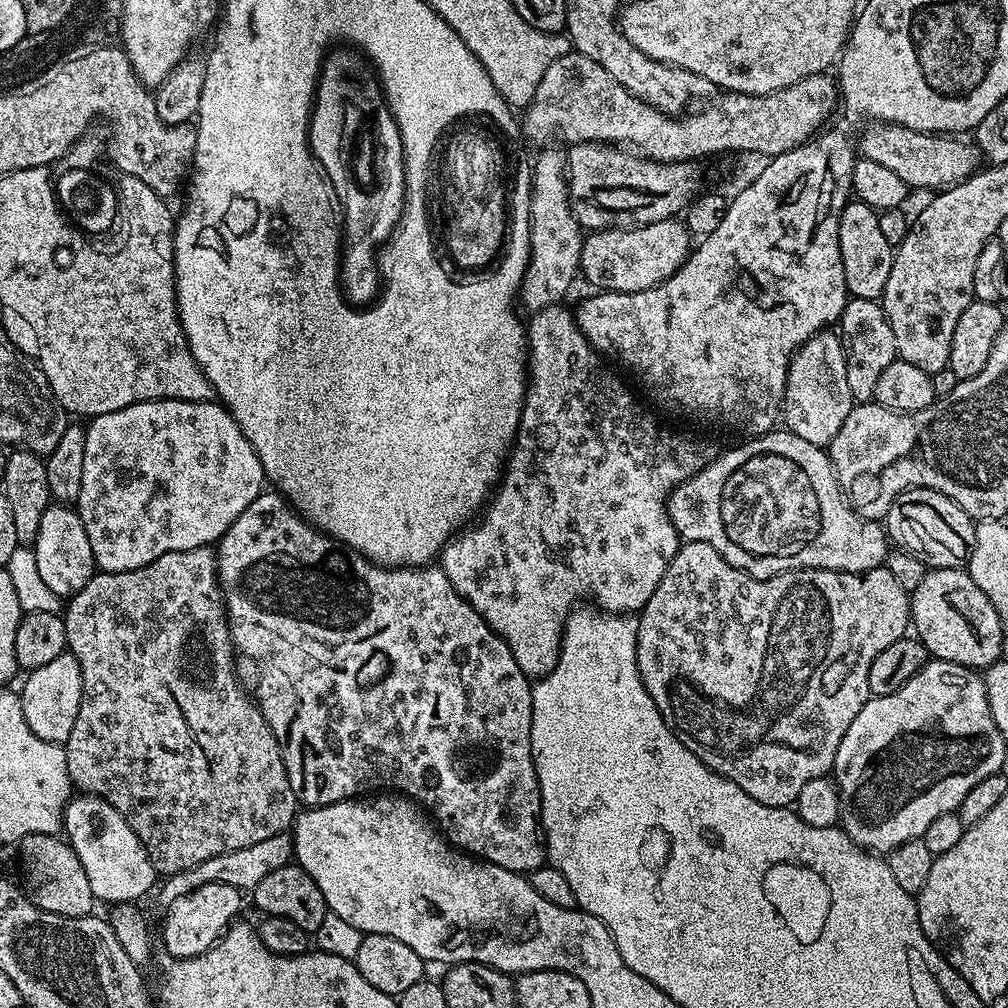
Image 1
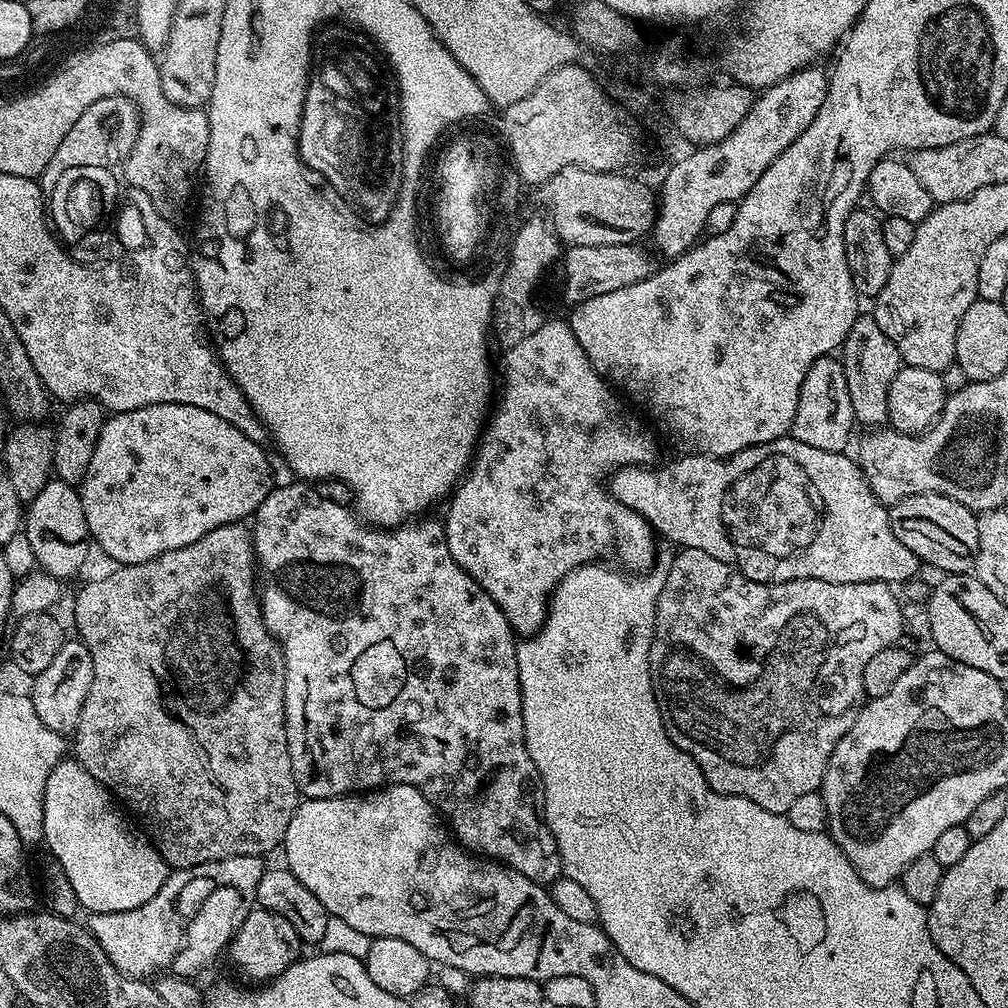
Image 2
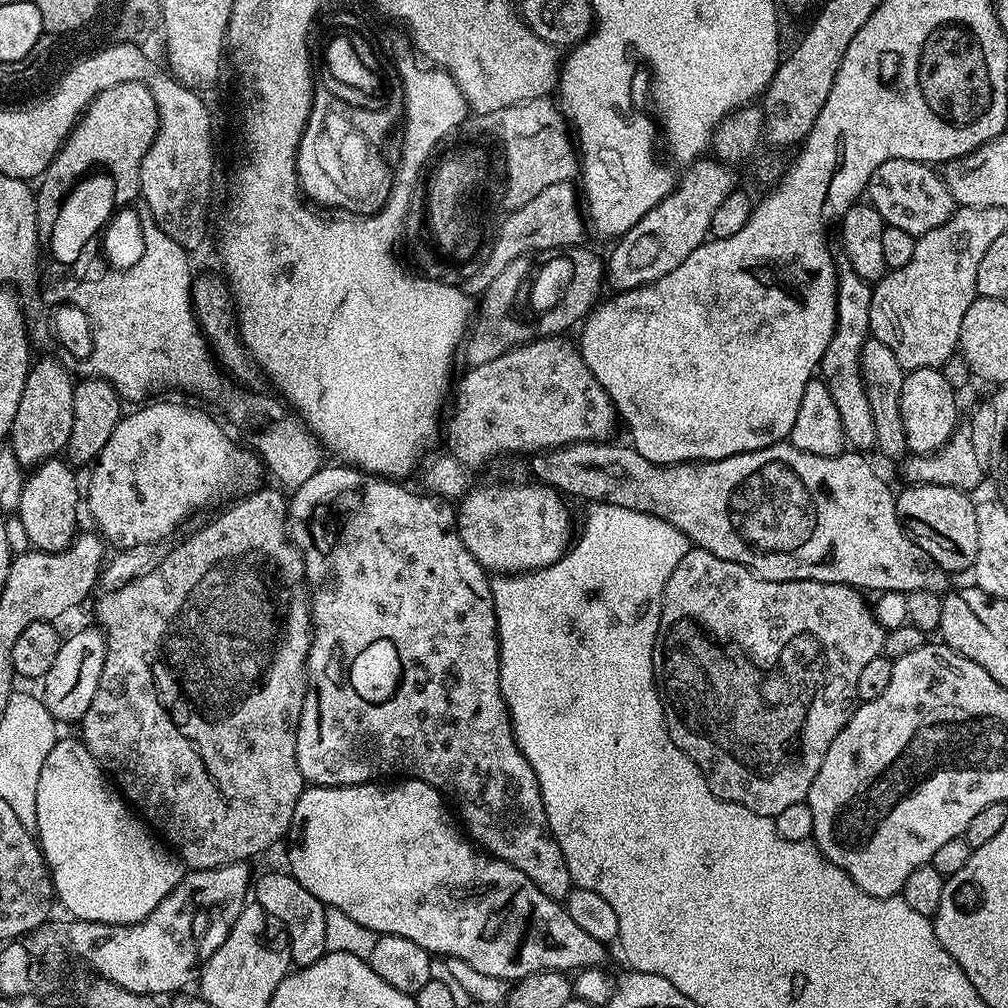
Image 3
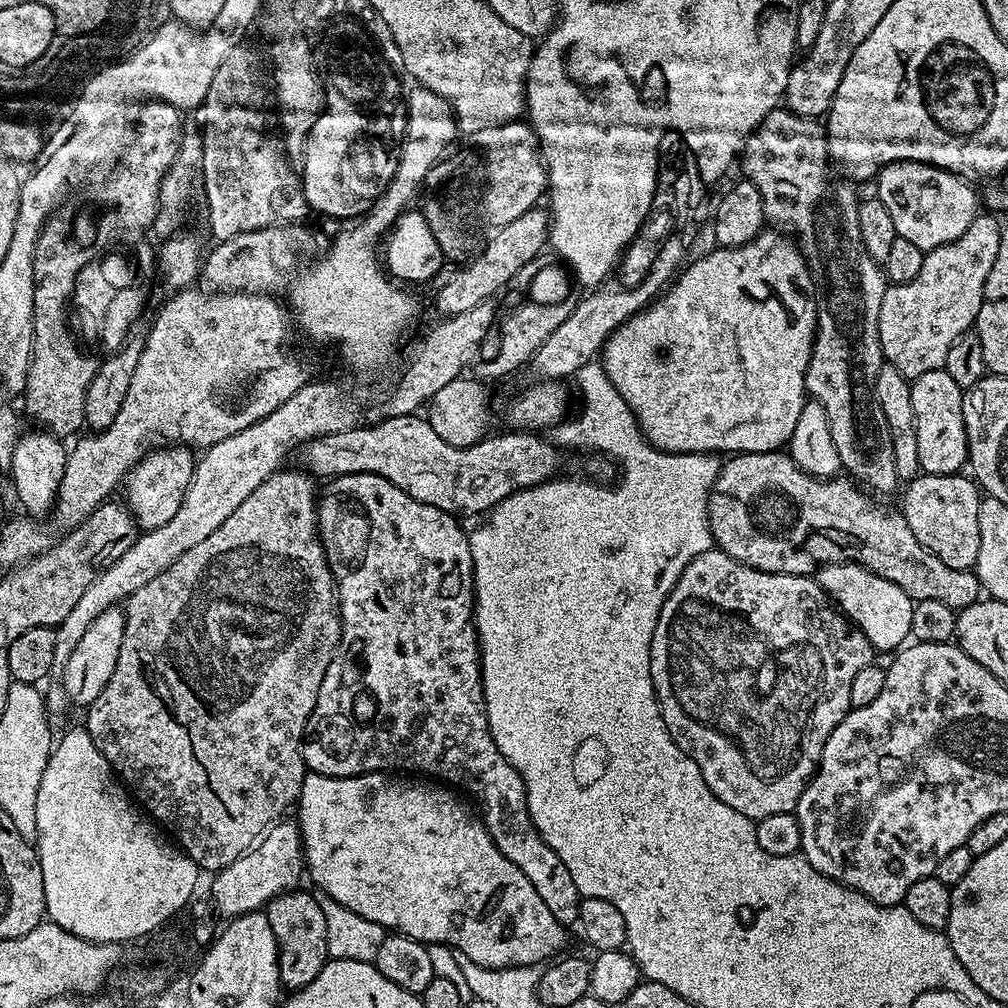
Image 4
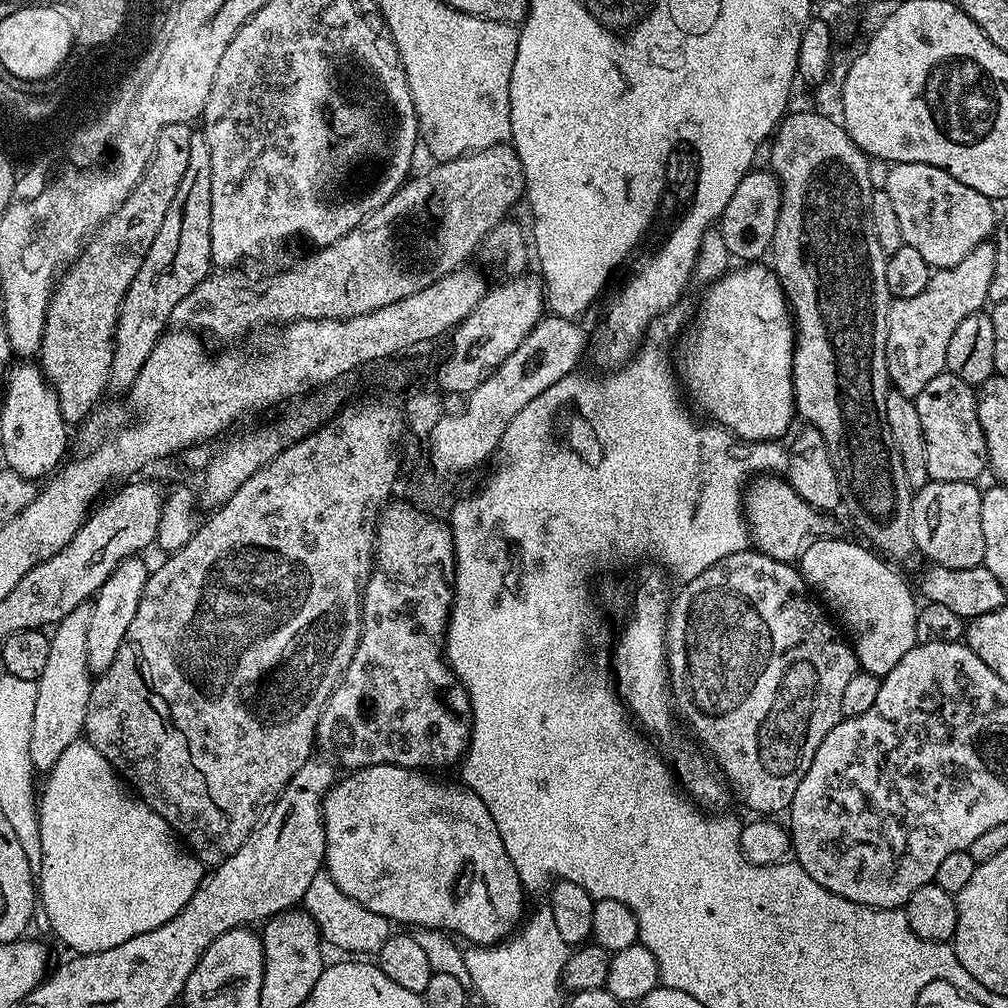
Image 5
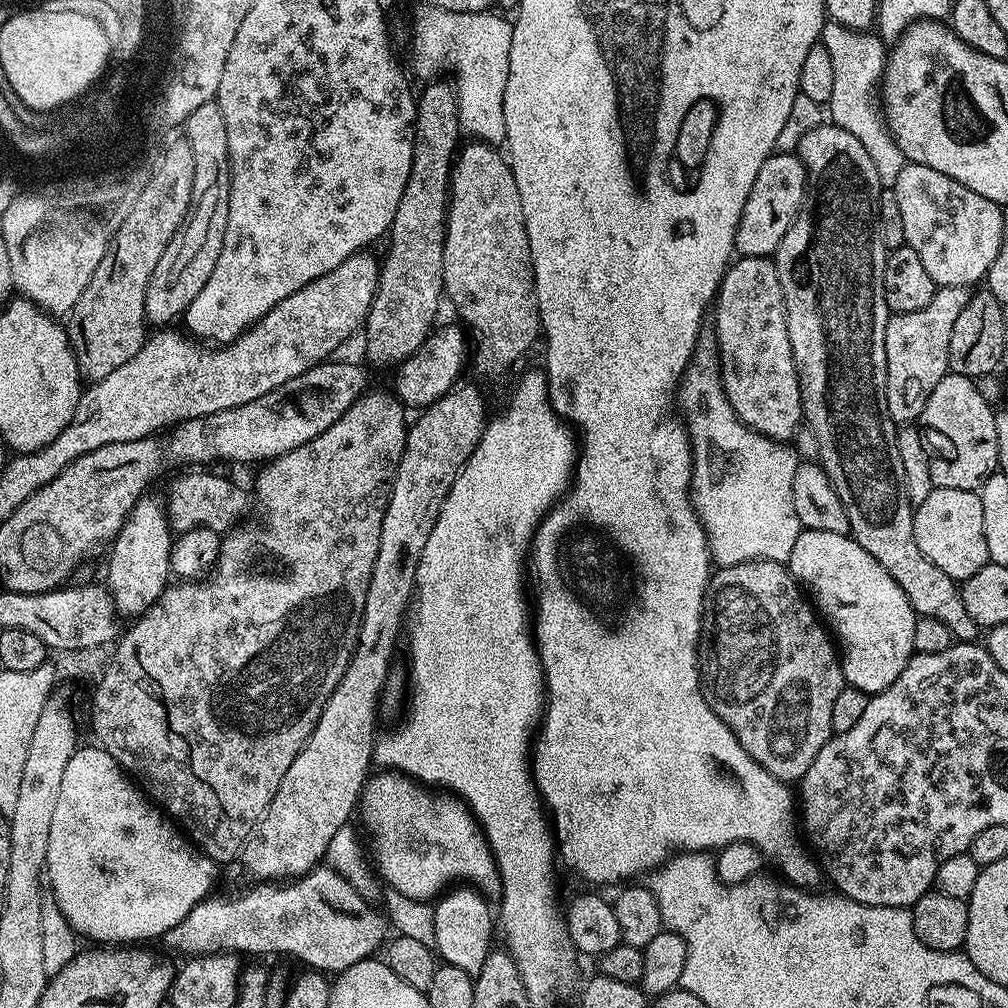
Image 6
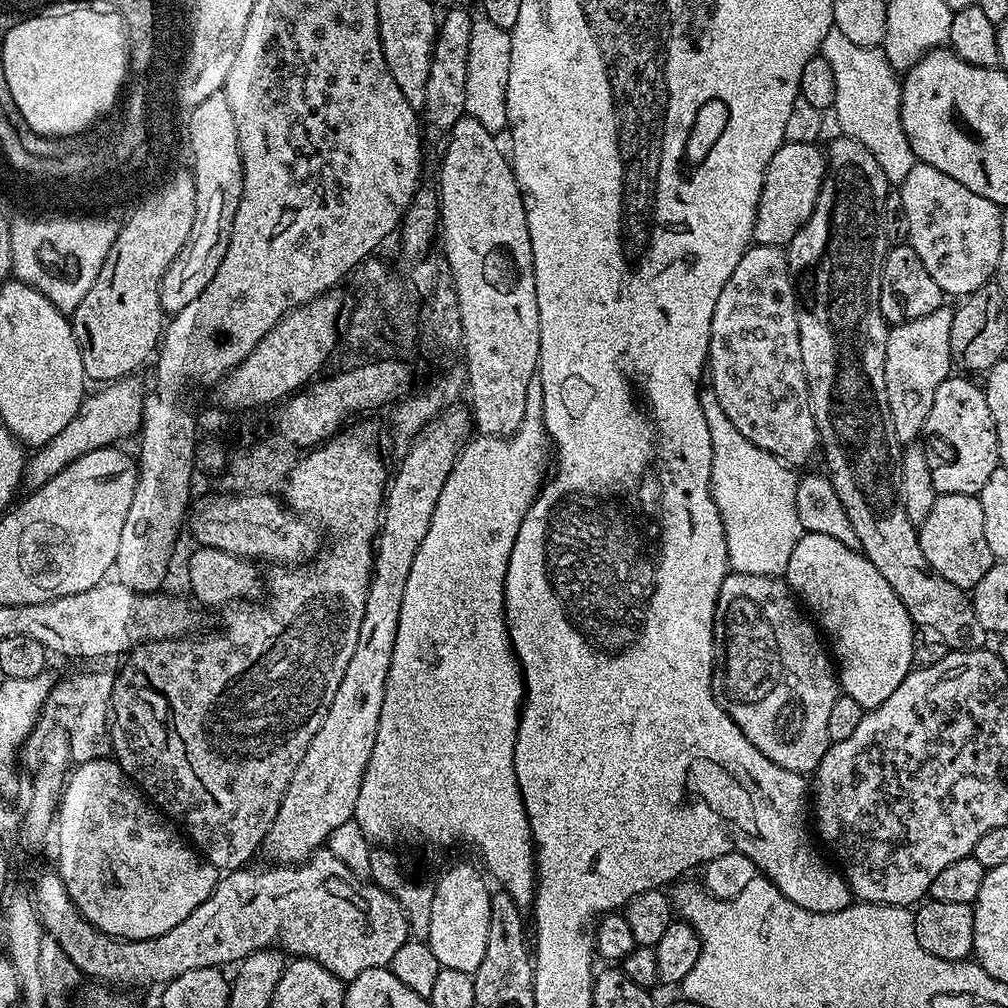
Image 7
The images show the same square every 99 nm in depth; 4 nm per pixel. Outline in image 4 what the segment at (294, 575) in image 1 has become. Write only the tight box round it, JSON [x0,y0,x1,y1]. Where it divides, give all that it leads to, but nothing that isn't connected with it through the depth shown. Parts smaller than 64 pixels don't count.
[304,472,582,925]

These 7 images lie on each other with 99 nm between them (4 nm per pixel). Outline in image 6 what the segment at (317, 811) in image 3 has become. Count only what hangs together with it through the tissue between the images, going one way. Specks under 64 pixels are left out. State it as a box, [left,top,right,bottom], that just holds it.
[359,770,501,901]

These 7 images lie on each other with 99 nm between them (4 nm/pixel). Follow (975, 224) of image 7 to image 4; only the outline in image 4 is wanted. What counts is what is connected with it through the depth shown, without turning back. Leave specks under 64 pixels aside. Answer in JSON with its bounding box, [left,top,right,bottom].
[876,160,978,252]

